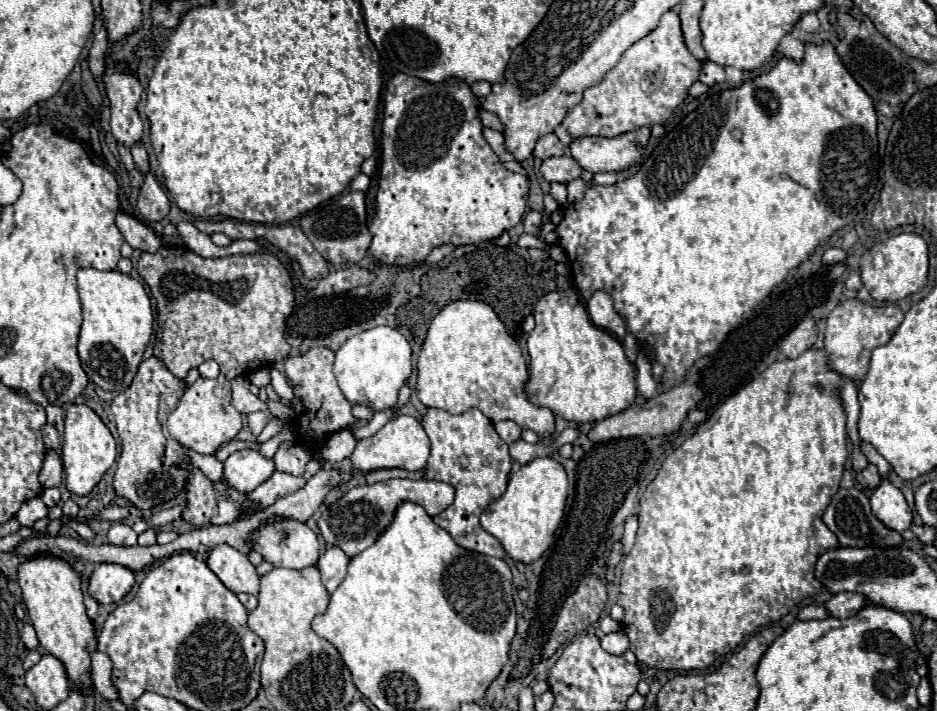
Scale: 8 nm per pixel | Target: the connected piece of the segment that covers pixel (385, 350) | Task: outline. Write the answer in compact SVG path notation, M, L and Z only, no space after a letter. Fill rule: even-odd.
M378 326L366 332L352 336L340 350L334 360L334 376L344 398L350 404L368 404L372 410L394 408L398 392L412 372L412 350L408 340L394 328Z

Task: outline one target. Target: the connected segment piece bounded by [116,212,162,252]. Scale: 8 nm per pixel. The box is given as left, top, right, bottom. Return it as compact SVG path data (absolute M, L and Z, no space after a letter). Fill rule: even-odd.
M118 212L116 214L116 226L122 232L124 240L142 252L156 252L162 246L162 240L156 236L156 232L152 228L148 228L146 224L142 224L140 220L136 220L130 214Z

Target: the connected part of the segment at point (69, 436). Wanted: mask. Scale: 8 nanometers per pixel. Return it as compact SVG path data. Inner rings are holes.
M72 404L66 412L66 428L62 440L62 462L66 474L66 488L72 494L88 494L116 460L116 440L100 416L86 404Z

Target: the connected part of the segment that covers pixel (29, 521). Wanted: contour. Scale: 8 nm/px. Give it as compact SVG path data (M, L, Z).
M32 498L32 500L24 502L22 508L16 512L16 520L28 528L32 528L36 520L46 518L46 516L48 516L48 506L40 498Z

